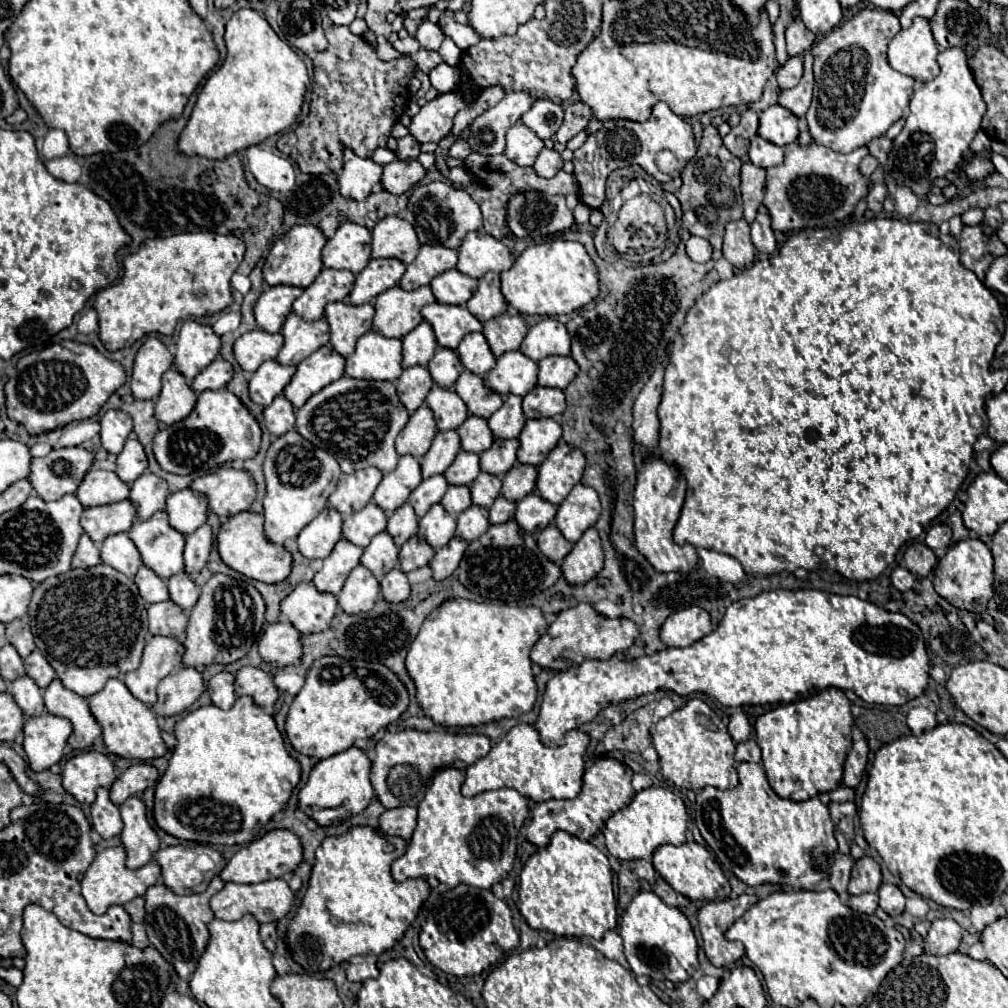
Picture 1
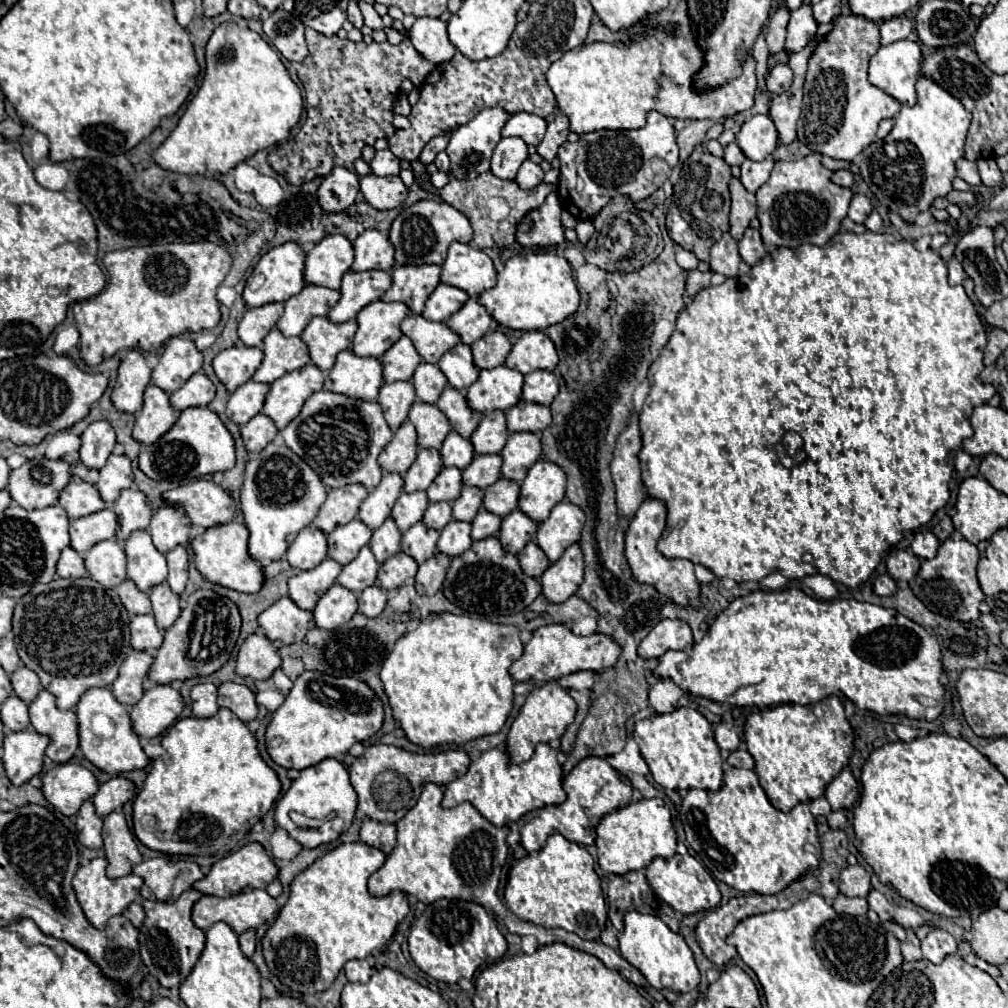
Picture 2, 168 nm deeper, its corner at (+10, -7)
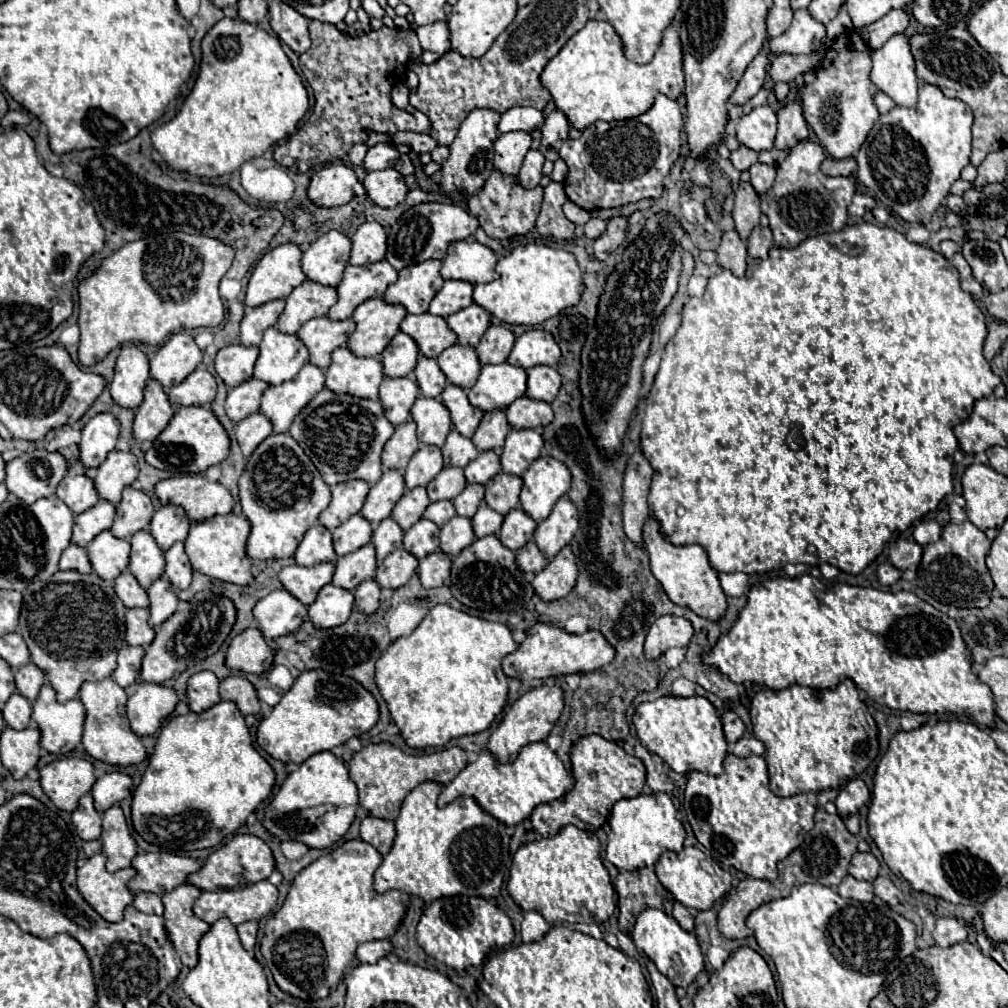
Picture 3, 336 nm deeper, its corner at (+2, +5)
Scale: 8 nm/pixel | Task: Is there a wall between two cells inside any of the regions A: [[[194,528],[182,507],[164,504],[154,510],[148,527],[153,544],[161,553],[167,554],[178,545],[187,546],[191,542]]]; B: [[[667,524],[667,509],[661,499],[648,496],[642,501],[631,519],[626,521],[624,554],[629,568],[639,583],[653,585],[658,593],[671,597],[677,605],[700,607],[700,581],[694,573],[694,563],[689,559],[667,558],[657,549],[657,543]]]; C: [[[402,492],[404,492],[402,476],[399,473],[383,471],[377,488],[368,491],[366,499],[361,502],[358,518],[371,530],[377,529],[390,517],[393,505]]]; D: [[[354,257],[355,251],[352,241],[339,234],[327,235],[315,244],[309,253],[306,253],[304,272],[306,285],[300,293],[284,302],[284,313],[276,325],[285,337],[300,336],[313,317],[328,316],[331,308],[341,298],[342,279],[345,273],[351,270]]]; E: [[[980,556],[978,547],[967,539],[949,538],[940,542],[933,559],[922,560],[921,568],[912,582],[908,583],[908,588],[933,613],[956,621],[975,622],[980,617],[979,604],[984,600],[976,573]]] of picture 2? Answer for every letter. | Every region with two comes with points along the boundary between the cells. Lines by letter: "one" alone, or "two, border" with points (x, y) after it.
A: one
B: one
C: one
D: two, border (306, 284), (320, 284), (339, 290)
E: one

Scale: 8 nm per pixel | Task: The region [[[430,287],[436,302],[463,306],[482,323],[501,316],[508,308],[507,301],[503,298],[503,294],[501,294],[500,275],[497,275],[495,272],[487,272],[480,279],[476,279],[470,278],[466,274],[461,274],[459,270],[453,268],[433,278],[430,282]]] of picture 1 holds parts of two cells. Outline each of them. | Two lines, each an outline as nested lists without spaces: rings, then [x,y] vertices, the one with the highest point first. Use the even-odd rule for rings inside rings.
[[[453,268],[433,278],[430,287],[436,302],[465,307],[469,298],[477,291],[478,279],[470,278]]]
[[[487,272],[478,279],[477,291],[469,298],[464,308],[467,308],[482,323],[501,316],[508,305],[501,294],[500,275]]]

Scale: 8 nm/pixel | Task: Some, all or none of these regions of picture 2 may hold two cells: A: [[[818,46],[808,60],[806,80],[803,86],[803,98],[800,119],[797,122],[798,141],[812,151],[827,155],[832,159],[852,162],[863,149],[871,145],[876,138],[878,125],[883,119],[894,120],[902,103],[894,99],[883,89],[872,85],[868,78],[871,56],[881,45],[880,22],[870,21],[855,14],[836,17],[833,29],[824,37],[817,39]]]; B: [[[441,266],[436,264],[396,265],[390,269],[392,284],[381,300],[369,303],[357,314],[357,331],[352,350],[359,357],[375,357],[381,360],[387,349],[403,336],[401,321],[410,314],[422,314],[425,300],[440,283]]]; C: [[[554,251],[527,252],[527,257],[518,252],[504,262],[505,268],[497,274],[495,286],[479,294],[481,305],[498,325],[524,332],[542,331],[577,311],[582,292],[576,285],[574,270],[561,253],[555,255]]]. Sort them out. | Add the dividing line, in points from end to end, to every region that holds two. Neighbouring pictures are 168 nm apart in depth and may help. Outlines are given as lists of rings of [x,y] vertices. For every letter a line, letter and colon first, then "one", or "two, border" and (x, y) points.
A: one
B: two, border (381, 300), (404, 302), (412, 313)
C: one

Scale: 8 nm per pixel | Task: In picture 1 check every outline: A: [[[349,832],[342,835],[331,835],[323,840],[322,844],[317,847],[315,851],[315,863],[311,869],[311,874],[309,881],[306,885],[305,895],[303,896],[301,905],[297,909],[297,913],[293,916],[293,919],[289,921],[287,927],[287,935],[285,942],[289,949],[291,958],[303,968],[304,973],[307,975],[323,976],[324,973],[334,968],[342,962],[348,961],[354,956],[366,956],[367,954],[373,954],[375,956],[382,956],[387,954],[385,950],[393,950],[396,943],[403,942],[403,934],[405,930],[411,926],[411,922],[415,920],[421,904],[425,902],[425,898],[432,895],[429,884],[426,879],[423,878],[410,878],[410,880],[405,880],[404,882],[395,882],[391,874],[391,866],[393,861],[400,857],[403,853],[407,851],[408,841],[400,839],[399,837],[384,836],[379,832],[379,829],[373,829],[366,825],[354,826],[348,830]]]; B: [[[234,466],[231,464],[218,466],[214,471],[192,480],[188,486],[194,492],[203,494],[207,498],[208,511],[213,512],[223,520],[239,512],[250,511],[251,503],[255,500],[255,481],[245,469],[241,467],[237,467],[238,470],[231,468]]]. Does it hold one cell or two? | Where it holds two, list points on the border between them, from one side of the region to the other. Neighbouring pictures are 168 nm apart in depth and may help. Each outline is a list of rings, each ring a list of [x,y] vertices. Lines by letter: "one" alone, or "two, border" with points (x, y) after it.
A: one
B: one

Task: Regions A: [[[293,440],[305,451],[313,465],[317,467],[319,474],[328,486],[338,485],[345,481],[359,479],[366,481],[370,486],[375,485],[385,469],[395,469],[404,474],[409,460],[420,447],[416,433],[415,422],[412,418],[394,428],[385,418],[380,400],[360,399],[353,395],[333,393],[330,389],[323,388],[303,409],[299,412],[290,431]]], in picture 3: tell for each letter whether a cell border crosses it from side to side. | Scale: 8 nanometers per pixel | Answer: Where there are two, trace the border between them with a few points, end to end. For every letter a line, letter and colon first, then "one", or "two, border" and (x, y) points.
A: two, border (394, 428), (391, 436), (383, 445), (380, 454), (382, 470)

